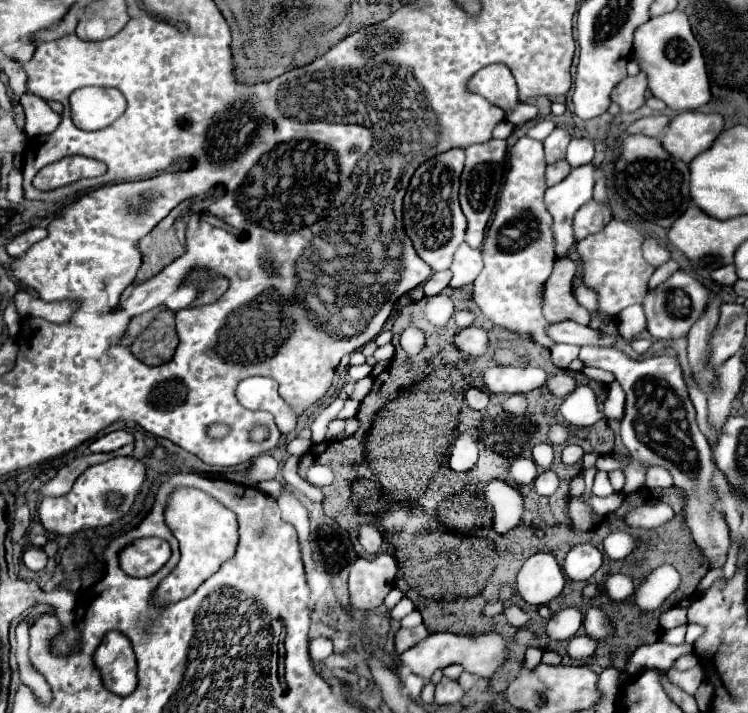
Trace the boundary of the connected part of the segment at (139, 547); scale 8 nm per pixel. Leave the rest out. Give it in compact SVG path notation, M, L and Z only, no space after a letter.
M160 538L134 540L128 548L120 550L120 568L128 576L152 576L170 558L170 544Z

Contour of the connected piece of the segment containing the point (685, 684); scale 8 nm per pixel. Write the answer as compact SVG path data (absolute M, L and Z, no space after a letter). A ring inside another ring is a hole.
M696 664L694 668L690 670L684 670L684 672L678 672L674 668L668 670L668 678L672 680L672 684L676 684L678 688L682 688L684 692L688 694L696 694L698 686L702 684L704 680L704 668L700 664Z

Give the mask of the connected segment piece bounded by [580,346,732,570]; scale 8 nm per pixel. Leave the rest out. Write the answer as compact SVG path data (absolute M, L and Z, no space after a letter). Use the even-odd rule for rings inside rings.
M584 346L580 350L580 360L584 362L584 366L594 366L612 372L626 392L626 408L620 420L620 436L628 450L630 464L624 470L626 486L622 492L632 494L642 488L642 476L648 464L668 468L668 472L674 478L674 486L684 492L684 524L690 528L696 546L708 560L710 570L722 568L726 562L728 548L732 546L732 538L724 514L716 510L718 492L712 484L712 448L706 436L698 432L696 410L688 398L686 382L682 384L682 370L678 360L674 356L650 356L644 360L634 360L618 348L594 346Z

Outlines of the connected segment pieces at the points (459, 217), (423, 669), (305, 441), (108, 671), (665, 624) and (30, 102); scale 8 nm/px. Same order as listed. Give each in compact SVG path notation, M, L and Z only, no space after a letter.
M448 150L440 156L420 164L414 172L408 192L404 196L404 228L410 236L418 256L430 264L434 272L446 270L460 242L464 242L466 216L458 204L458 178L464 168L464 150Z
M430 634L426 640L420 640L406 652L398 656L400 664L410 670L412 674L418 674L420 678L428 680L434 670L446 668L450 664L460 664L466 672L478 674L482 678L490 678L506 660L506 642L498 634L480 634L480 636L460 636L460 634Z
M296 436L296 438L292 438L290 442L288 442L288 454L294 454L294 456L302 456L308 448L310 448L310 444L312 444L312 440L308 438L301 438L300 436Z
M108 632L98 650L94 652L96 668L100 668L104 686L126 696L136 688L136 656L130 640L124 640L120 632Z
M675 606L660 615L660 625L664 630L675 628L676 626L687 623L688 608Z
M26 92L26 96L20 98L20 104L24 106L24 114L26 114L24 130L28 136L50 134L58 128L60 114L50 110L40 96L32 96L30 92Z

